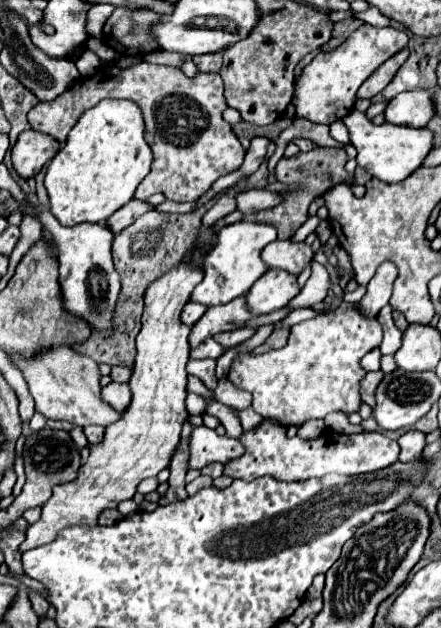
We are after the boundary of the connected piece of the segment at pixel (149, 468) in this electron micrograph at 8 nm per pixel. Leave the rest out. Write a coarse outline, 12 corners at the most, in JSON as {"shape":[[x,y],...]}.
{"shape":[[183,262],[145,292],[131,404],[75,480],[57,484],[21,552],[169,466],[185,410],[201,272]]}

